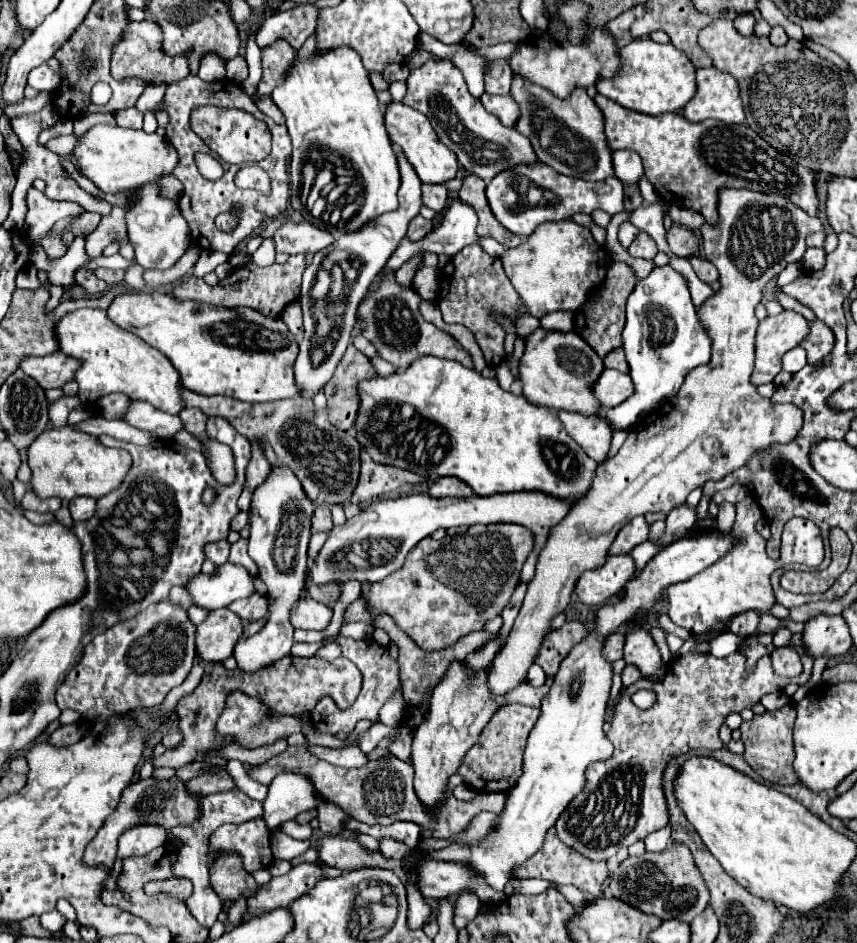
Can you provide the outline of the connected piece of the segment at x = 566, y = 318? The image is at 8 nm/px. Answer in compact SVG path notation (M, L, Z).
M553 312L539 320L543 330L555 330L555 332L571 332L573 330L573 314L571 312Z

